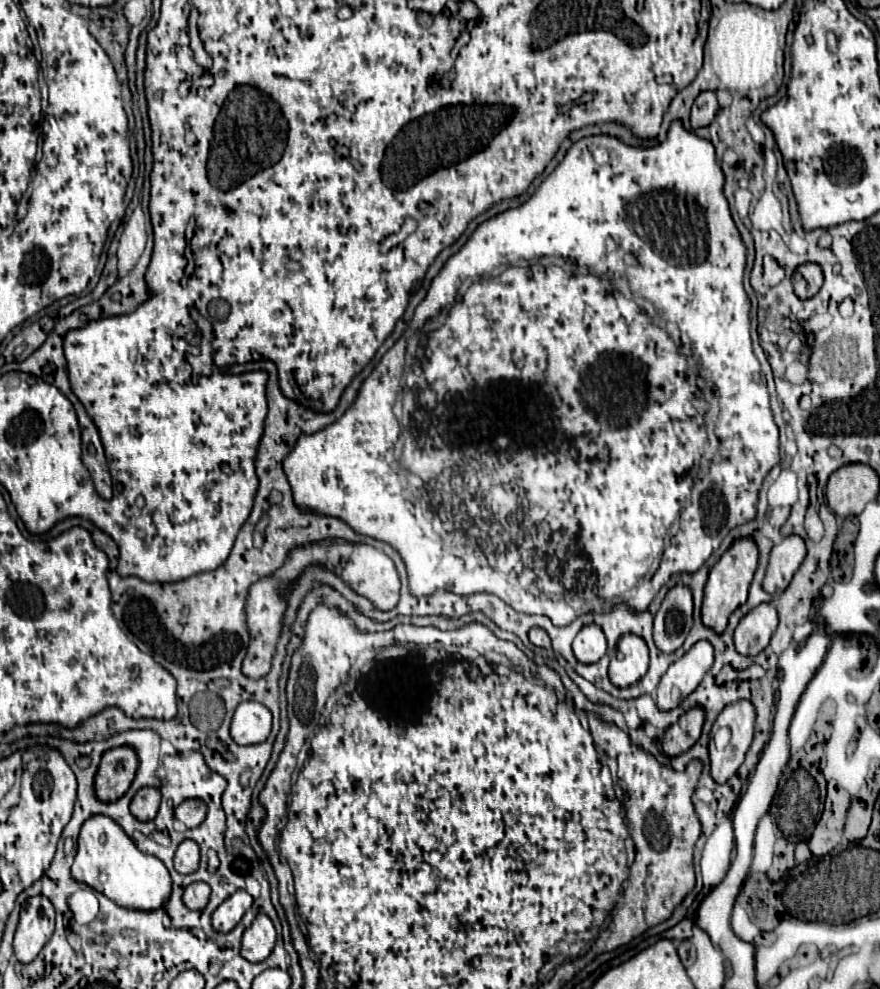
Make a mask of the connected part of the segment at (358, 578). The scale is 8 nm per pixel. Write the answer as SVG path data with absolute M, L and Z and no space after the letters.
M347 545L351 549L351 555L349 557L341 557L341 579L357 593L357 595L363 595L367 597L379 611L391 611L397 601L399 601L399 577L397 577L397 571L395 571L395 565L393 561L379 549L371 547L371 545Z

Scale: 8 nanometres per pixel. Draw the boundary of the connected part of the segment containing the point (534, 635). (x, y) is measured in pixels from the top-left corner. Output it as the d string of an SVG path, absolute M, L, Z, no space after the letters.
M531 629L531 631L529 631L529 641L531 641L535 647L543 647L543 649L549 649L549 647L551 647L549 635L547 635L543 629Z

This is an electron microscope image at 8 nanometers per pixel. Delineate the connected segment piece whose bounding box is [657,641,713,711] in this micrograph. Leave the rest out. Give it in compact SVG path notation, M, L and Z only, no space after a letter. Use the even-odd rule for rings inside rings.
M707 641L695 643L681 659L677 659L661 677L657 687L657 707L671 711L697 689L705 673L713 665L713 647Z

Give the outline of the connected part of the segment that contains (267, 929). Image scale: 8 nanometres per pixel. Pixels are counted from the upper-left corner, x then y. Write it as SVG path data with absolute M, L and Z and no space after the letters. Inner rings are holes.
M257 915L253 925L245 929L245 935L241 941L241 955L247 961L259 963L271 955L275 941L277 941L277 933L271 919L267 915Z

